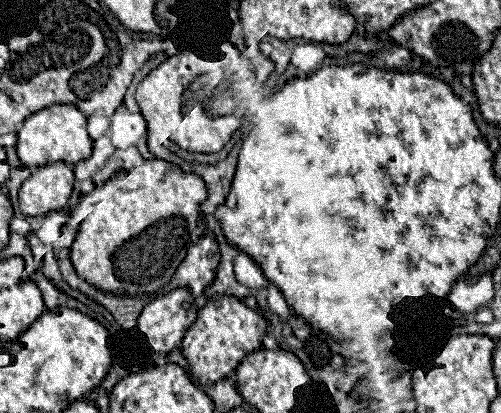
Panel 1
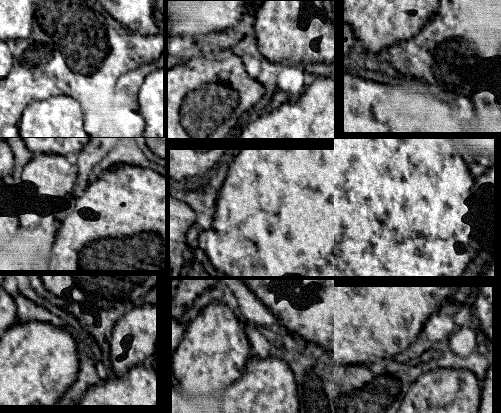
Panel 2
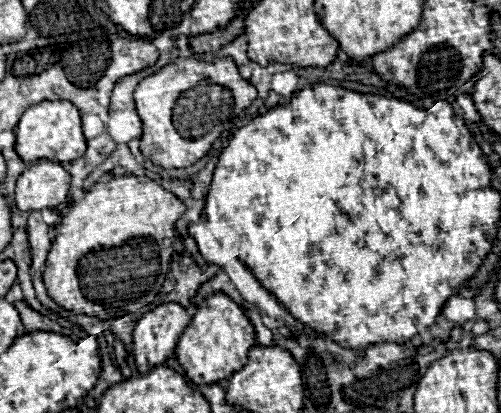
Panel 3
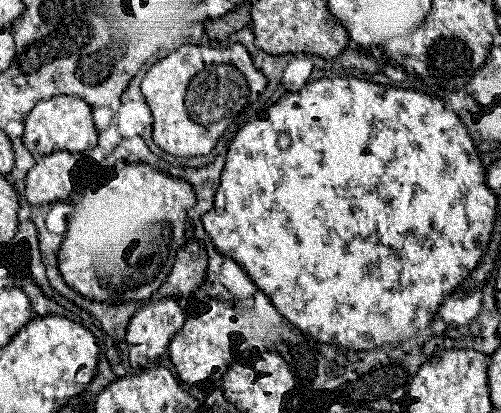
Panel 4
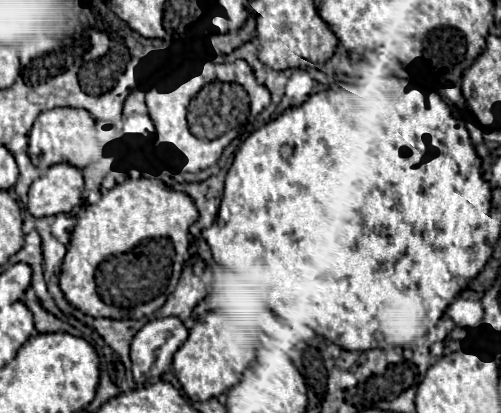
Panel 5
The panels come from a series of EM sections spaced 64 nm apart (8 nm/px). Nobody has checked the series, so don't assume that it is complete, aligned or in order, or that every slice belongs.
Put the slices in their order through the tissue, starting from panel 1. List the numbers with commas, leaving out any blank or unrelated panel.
1, 4, 5, 3, 2

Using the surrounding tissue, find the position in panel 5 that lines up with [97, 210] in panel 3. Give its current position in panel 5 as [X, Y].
[109, 216]

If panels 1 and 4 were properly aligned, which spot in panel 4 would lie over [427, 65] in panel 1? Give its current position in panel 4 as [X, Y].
[420, 77]

